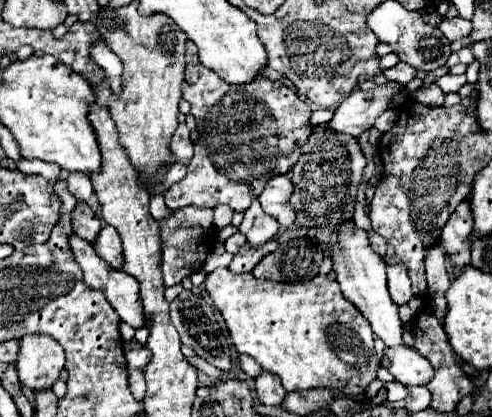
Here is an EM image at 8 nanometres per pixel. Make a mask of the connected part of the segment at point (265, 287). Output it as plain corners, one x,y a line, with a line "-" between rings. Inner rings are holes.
218,267
206,275
204,289
214,301
216,309
222,313
238,353
250,355
264,371
276,373
286,391
332,387
354,397
354,393
364,393
376,379
380,361
374,353
370,323
350,301
342,297
336,279
316,275
310,283
274,283
256,279
252,273
234,275
228,267

